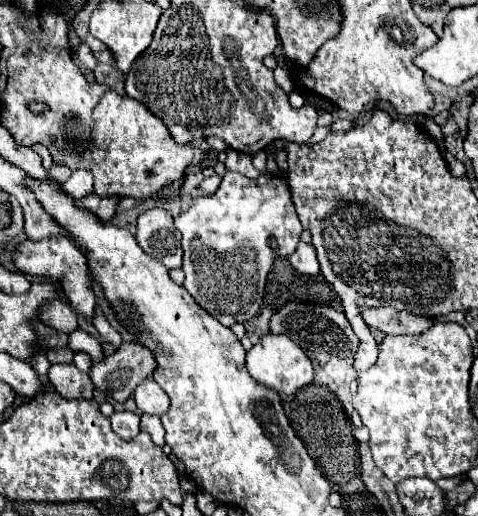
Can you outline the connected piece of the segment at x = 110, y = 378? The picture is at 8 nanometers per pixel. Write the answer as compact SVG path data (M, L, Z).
M138 341L122 343L114 355L108 355L102 363L92 365L90 379L98 391L104 391L110 399L124 403L142 381L150 379L156 371L156 357L146 345Z

